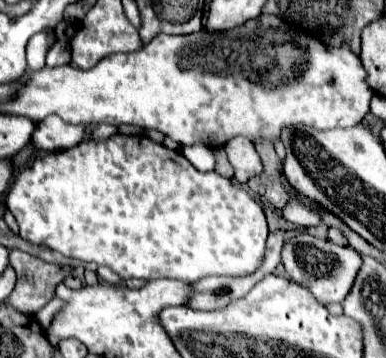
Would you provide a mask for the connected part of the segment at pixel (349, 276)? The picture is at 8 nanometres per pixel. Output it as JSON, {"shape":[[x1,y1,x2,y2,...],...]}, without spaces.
{"shape":[[301,233,297,237,291,237,285,243,281,257,283,257,283,265,285,265,287,275,293,281,297,281,299,285,303,285,305,289,309,289,321,305,343,303,343,299,353,289,355,277,363,265,361,255,355,249,351,249,349,245,337,245,329,239,319,239,319,237,313,237,309,233]]}

